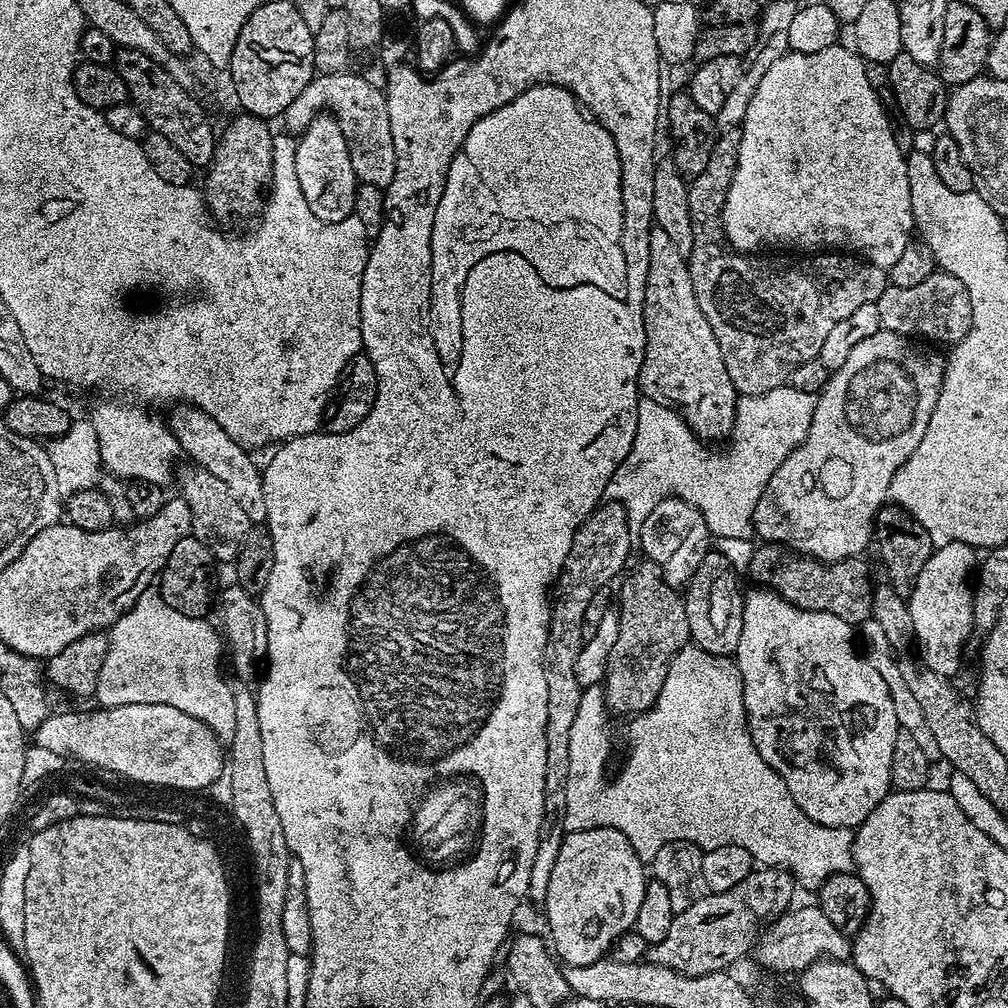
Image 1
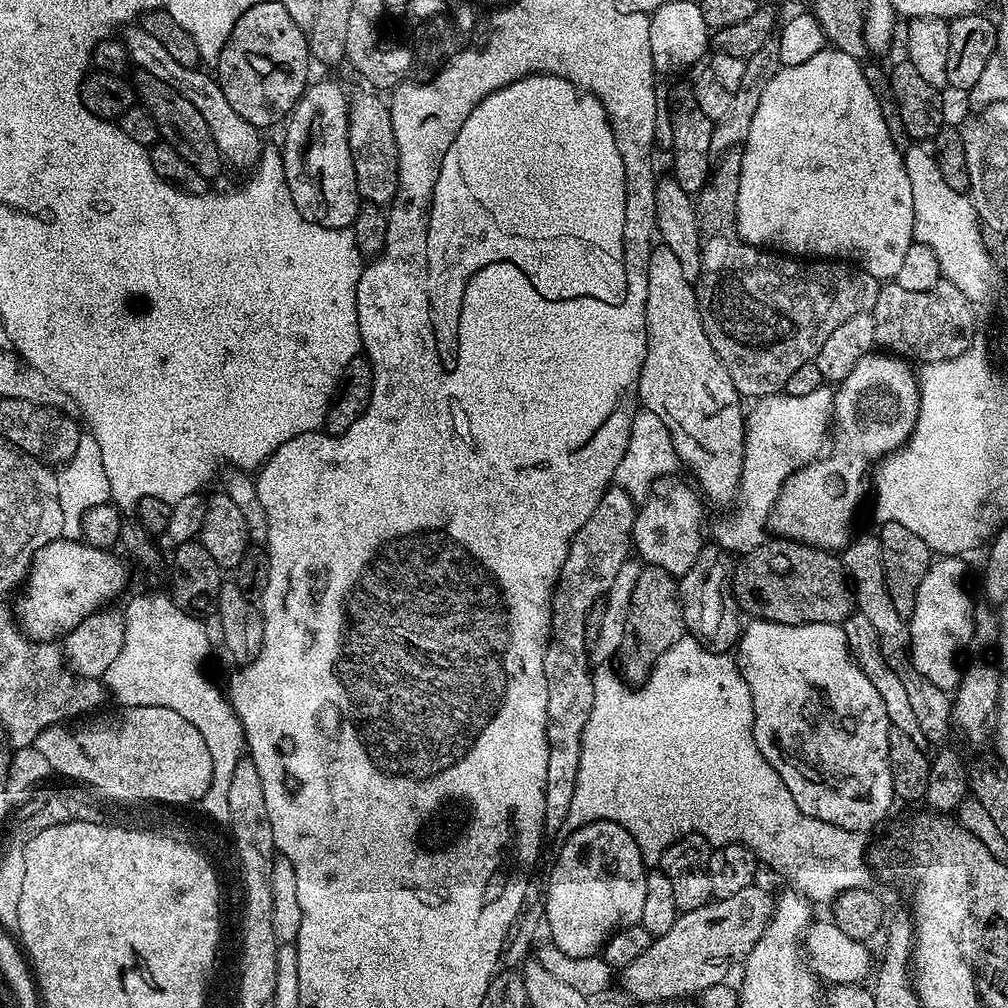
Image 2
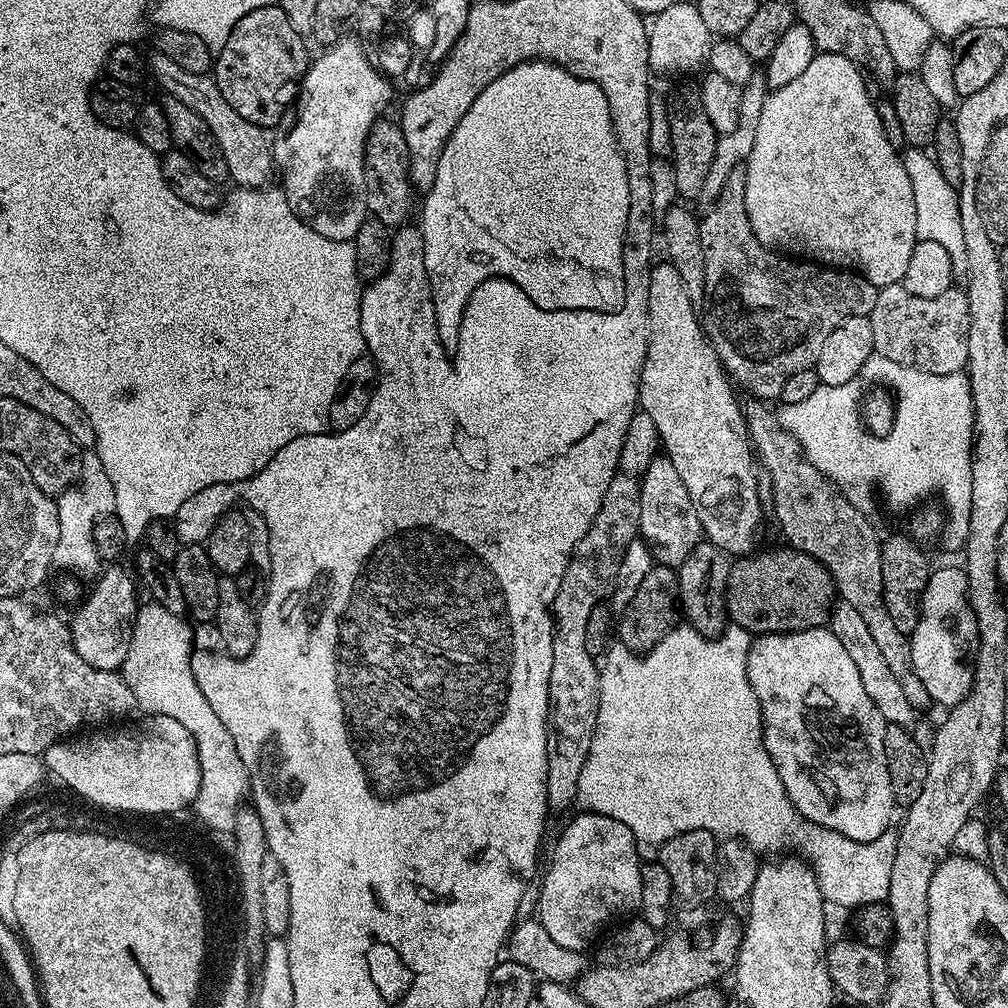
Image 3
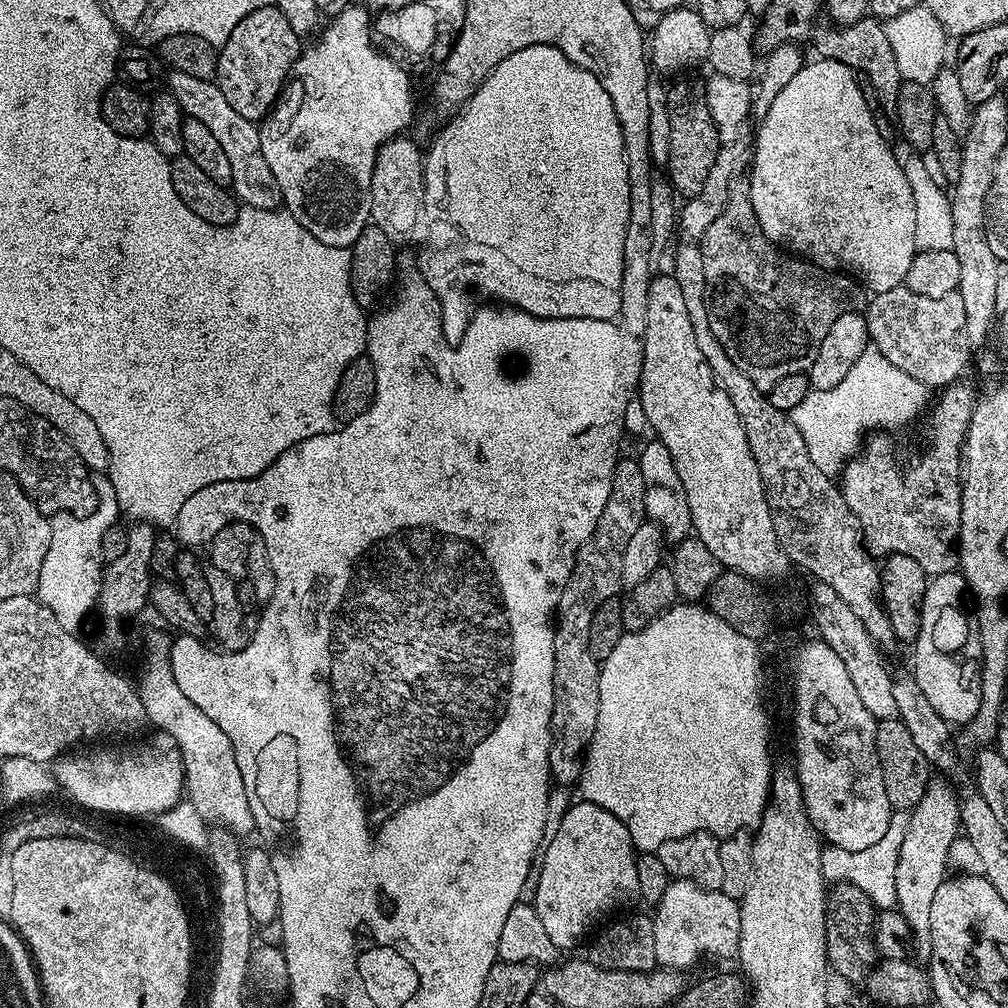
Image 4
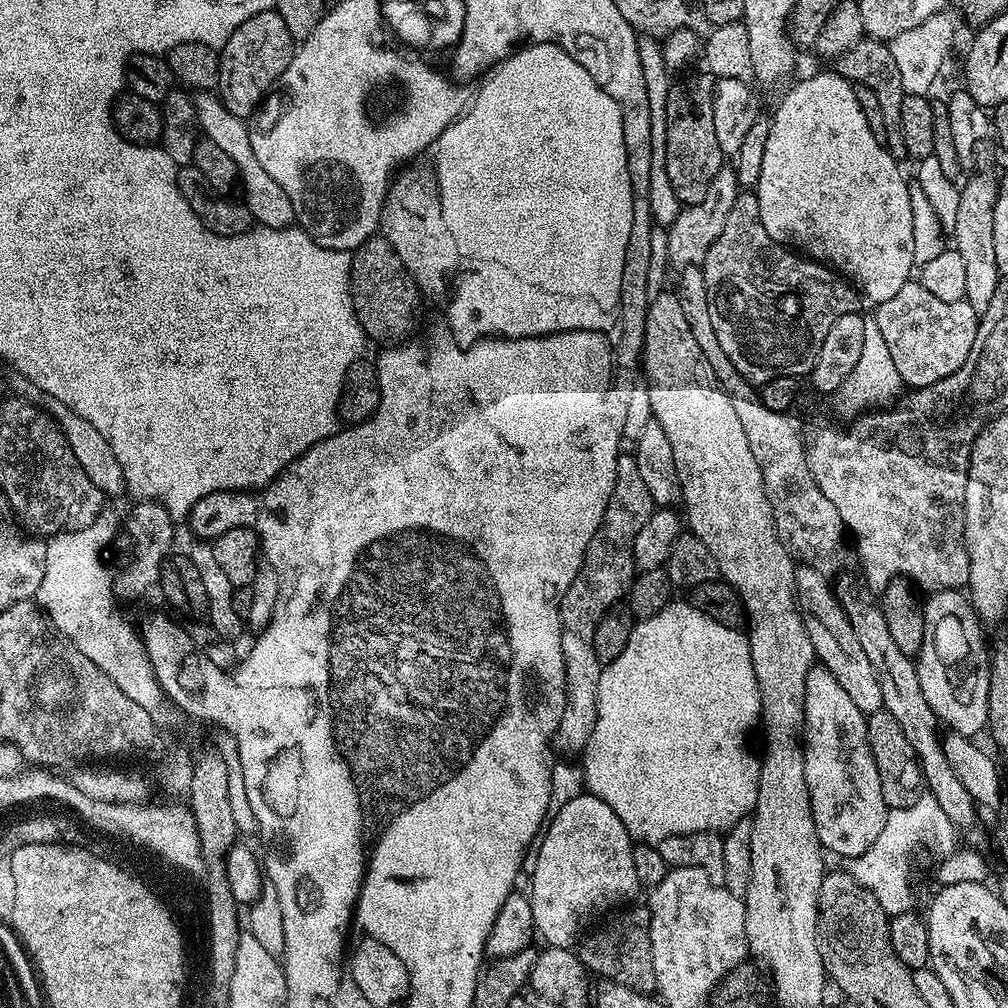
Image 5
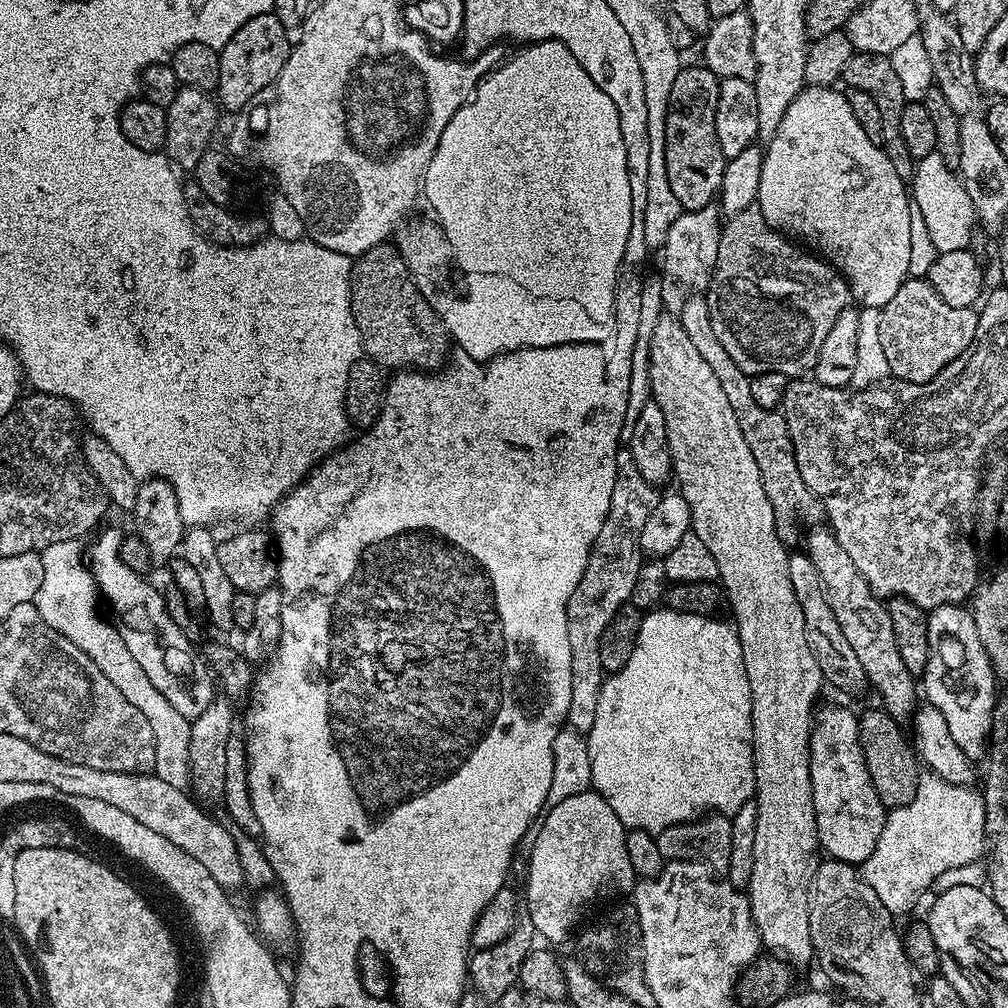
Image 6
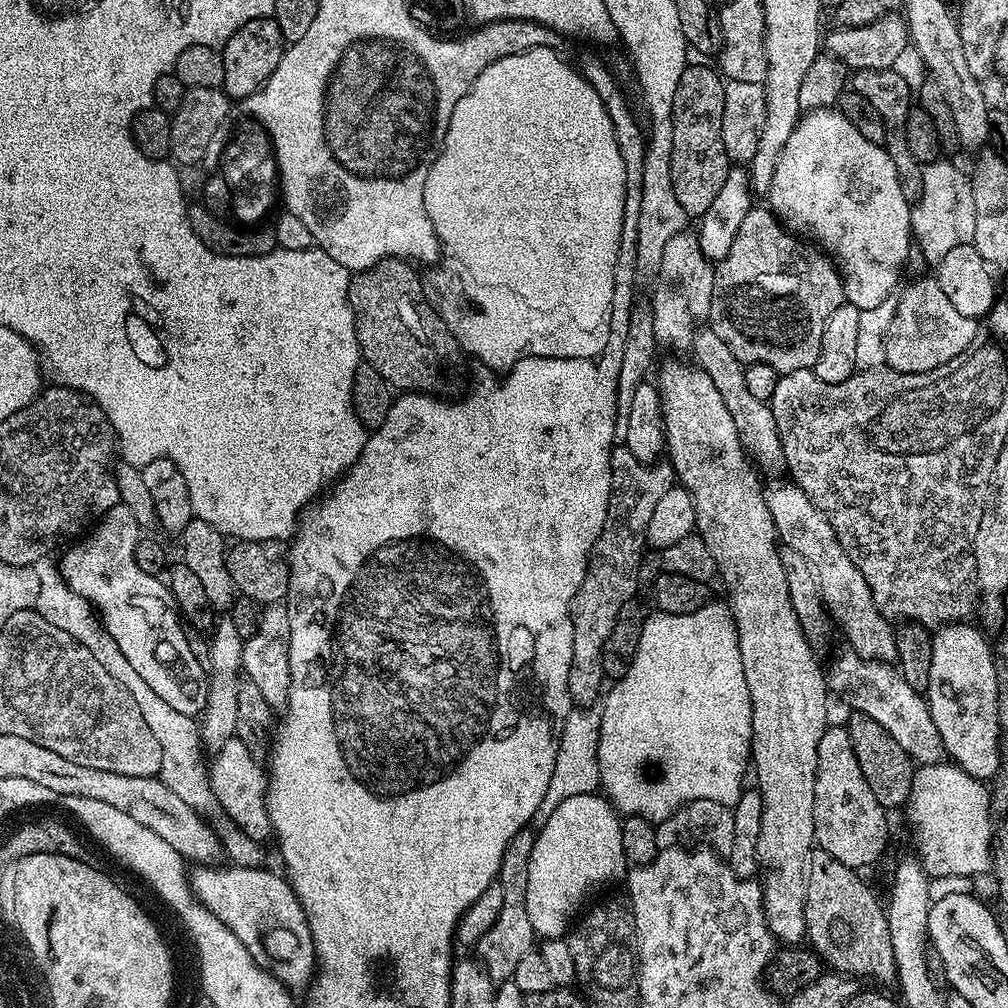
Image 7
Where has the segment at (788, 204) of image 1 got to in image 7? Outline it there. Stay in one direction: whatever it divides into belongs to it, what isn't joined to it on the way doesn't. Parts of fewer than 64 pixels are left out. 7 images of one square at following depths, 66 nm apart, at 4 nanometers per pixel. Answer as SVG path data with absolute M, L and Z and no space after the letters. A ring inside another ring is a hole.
M835 107L805 111L786 146L782 146L766 200L788 232L800 238L811 237L846 277L847 287L864 292L863 307L883 308L889 303L888 295L900 280L900 271L908 260L908 247L913 247L914 237L910 201L902 194L902 186L898 186L898 170L894 170L894 162L890 162L890 154L884 147L862 138Z

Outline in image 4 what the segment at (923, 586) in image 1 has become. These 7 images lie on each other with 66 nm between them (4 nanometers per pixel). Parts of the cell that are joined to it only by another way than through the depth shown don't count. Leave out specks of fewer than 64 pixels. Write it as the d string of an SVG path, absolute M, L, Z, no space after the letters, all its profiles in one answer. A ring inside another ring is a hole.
M959 571L929 579L924 591L918 638L911 652L913 668L910 672L927 701L949 725L967 725L974 714L978 714L980 705L982 646L966 607L966 585Z

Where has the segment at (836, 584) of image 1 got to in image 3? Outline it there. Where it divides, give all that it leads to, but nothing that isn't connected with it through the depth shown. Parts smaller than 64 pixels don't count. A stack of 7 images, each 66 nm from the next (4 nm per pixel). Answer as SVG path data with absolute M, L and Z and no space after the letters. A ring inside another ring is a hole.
M783 547L739 557L731 563L724 591L725 611L731 623L754 636L821 628L831 619L836 594L832 575L805 552Z

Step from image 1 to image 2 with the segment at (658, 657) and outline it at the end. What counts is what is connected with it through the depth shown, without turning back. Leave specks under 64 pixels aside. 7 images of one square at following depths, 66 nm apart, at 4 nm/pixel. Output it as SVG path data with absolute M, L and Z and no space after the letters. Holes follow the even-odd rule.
M651 566L641 567L638 574L636 589L630 598L628 625L626 634L620 643L618 672L629 685L639 686L648 679L652 668L674 642L685 635L684 611L680 605L677 577L671 576L666 570Z

